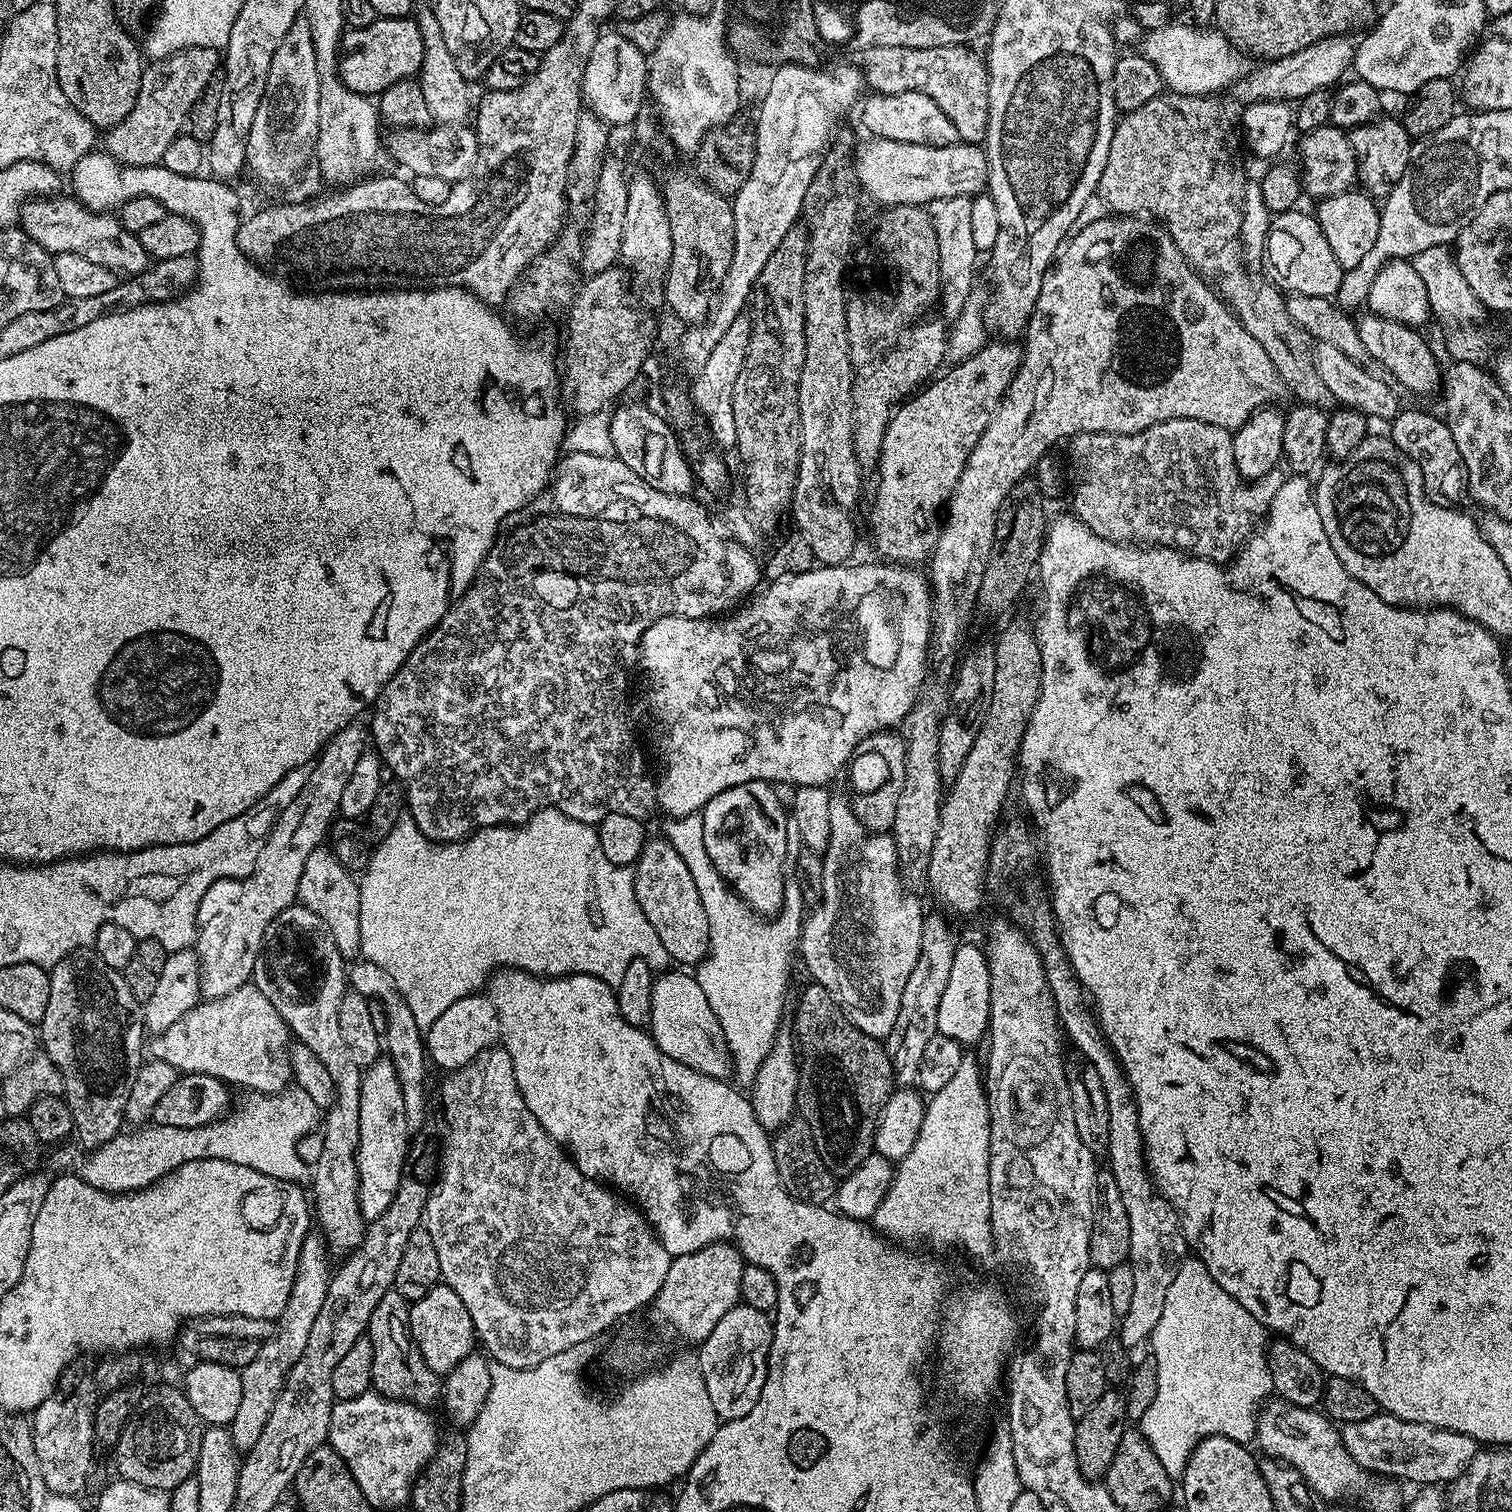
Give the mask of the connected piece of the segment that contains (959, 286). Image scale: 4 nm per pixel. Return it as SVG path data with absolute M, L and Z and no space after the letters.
M966 196L942 198L927 205L928 213L934 222L934 234L938 238L938 270L940 271L939 307L944 307L943 319L948 322L956 320L974 287L972 275L976 272L978 253L974 246L974 237L970 234L971 199Z

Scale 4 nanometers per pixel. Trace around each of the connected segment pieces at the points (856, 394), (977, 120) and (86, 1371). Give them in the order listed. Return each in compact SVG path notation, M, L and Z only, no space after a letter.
M921 319L907 329L901 343L876 361L864 376L852 385L852 401L854 402L854 446L861 469L875 469L882 450L882 438L886 438L888 424L898 405L909 399L925 382L931 381L940 370L940 363L945 362L948 355L948 333L943 319Z
M878 46L863 53L862 75L872 92L902 94L917 92L934 98L934 103L954 122L960 140L966 144L983 145L988 138L988 65L967 47L942 49L906 49L903 46Z
M73 1362L64 1370L64 1375L56 1383L56 1389L31 1413L32 1437L38 1466L42 1470L44 1487L53 1496L80 1496L88 1484L88 1475L92 1472L92 1448L95 1438L95 1410L100 1403L101 1393L96 1391L96 1378L91 1367L84 1362Z

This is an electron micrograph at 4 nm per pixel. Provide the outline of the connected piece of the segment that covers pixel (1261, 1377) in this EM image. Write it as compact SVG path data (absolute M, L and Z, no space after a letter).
M1184 1258L1181 1261L1174 1282L1171 1283L1170 1290L1167 1291L1162 1318L1159 1319L1150 1337L1152 1356L1156 1359L1156 1397L1149 1402L1144 1417L1138 1421L1140 1431L1150 1442L1154 1454L1158 1454L1158 1462L1162 1462L1162 1470L1166 1470L1168 1476L1173 1478L1183 1477L1190 1454L1204 1441L1205 1436L1225 1436L1245 1446L1251 1445L1255 1441L1258 1409L1269 1399L1270 1393L1273 1391L1272 1375L1268 1370L1269 1343L1270 1336L1264 1325L1258 1322L1258 1318L1254 1318L1254 1314L1250 1314L1250 1310L1246 1310L1234 1298L1230 1298L1230 1294L1226 1294L1226 1290L1222 1290L1222 1286L1218 1286L1218 1282L1214 1282L1214 1278L1210 1278L1206 1266L1200 1259Z

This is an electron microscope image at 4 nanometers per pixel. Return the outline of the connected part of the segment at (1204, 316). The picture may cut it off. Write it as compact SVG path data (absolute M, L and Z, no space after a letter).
M1119 214L1111 218L1090 222L1085 228L1079 229L1063 245L1062 251L1045 274L1042 290L1038 294L1038 302L1030 314L1028 327L1022 336L1022 355L1018 374L1014 374L982 438L978 438L974 450L970 450L970 458L962 470L962 478L958 478L946 505L946 511L943 513L940 537L930 557L930 565L932 564L932 572L930 571L932 594L930 660L933 665L936 663L936 672L940 676L951 677L953 675L958 663L958 655L962 650L960 643L964 640L964 631L972 620L972 611L974 613L977 611L978 590L982 586L982 574L986 574L986 562L990 562L990 550L994 550L994 526L998 522L998 510L1006 494L1010 494L1010 490L1014 490L1016 483L1025 479L1037 467L1039 461L1052 452L1051 448L1059 440L1067 441L1077 432L1110 432L1118 436L1129 436L1146 430L1158 422L1166 422L1174 418L1190 418L1198 422L1210 422L1210 426L1222 426L1235 430L1243 426L1259 408L1279 405L1281 403L1279 400L1289 395L1288 388L1282 382L1278 370L1274 370L1274 364L1270 362L1270 354L1266 354L1261 344L1246 331L1228 304L1205 281L1201 280L1198 273L1192 271L1184 255L1178 250L1178 246L1174 246L1174 238L1170 238L1163 224L1153 222L1148 218Z

